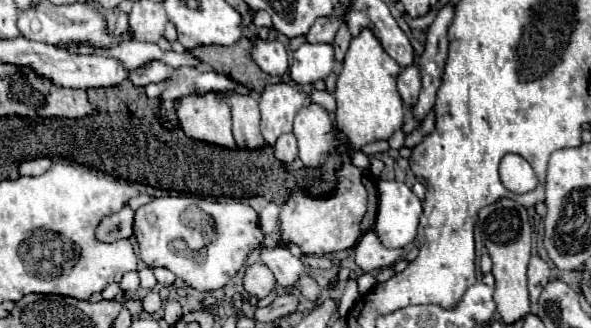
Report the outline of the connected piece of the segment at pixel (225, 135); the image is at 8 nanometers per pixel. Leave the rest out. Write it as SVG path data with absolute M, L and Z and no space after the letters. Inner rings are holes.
M219 94L187 96L177 108L183 132L189 138L223 148L237 148L231 134L231 108Z

